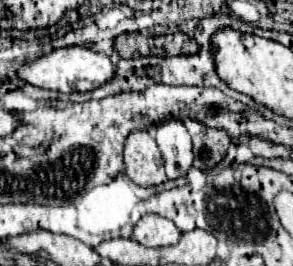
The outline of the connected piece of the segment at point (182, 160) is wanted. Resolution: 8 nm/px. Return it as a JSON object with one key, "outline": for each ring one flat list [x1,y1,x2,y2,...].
{"outline":[[168,119,156,127,156,141,162,151,168,179,184,177,192,167,192,139,180,119]]}

